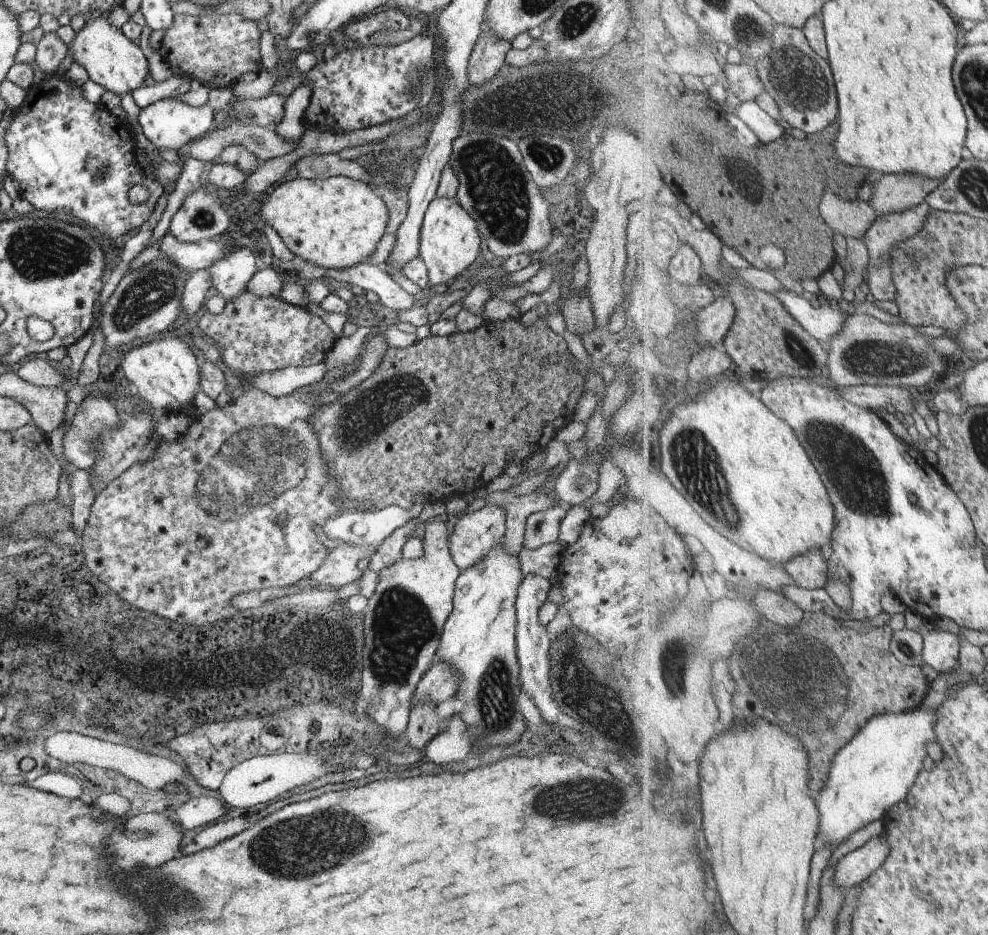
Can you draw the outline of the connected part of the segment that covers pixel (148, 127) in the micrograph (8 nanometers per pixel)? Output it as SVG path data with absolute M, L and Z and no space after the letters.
M164 97L157 100L145 108L139 110L137 122L139 130L147 141L152 144L155 149L175 149L179 150L185 146L187 142L193 142L197 138L201 138L214 121L214 116L206 104L193 108L189 104L184 104L181 100L175 98Z

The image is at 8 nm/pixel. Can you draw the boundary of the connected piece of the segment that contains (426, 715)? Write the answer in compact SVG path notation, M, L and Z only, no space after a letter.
M417 702L415 708L410 708L407 727L400 739L406 744L409 742L413 750L424 750L429 740L443 727L435 716L435 707L433 702Z

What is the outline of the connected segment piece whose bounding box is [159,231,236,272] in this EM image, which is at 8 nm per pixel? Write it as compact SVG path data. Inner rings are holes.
M165 232L165 235L159 240L159 256L165 256L169 258L175 266L183 268L183 270L189 270L189 272L205 269L209 264L213 264L215 260L223 258L229 250L231 250L231 244L233 244L236 236L230 240L205 240L198 242L179 242L169 232Z

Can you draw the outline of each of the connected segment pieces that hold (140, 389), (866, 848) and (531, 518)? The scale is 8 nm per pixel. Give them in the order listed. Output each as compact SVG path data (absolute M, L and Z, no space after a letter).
M167 336L129 350L120 366L134 395L141 398L141 402L149 404L153 410L181 412L187 408L193 409L193 398L200 391L199 366L193 351L177 336Z
M883 832L872 837L861 848L845 854L835 865L833 884L843 890L861 885L885 864L887 854L891 854L889 848L889 840Z
M560 501L541 512L529 514L523 527L522 547L534 550L544 544L555 543L559 524L564 518L567 508Z

